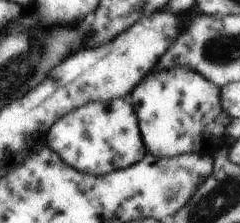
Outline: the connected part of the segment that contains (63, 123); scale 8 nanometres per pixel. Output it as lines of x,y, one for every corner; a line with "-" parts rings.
128,98
114,99
108,103
88,103
78,111
71,111
66,119
58,119
58,127
46,137
48,147
54,147
67,164
88,175
106,175
127,168
146,157
138,120

